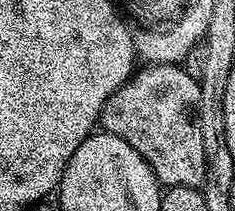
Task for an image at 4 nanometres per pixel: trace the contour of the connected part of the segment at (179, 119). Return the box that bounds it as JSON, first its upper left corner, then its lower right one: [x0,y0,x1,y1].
[101,61,206,188]

